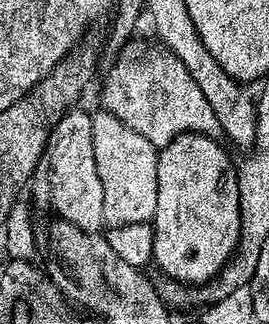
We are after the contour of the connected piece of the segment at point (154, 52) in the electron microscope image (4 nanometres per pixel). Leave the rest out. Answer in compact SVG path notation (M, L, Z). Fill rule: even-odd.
M157 49L147 50L145 57L137 57L134 61L115 62L101 85L104 112L118 117L154 147L166 145L178 133L186 132L187 125L181 113L196 114L201 100L195 80L180 59L173 53Z

